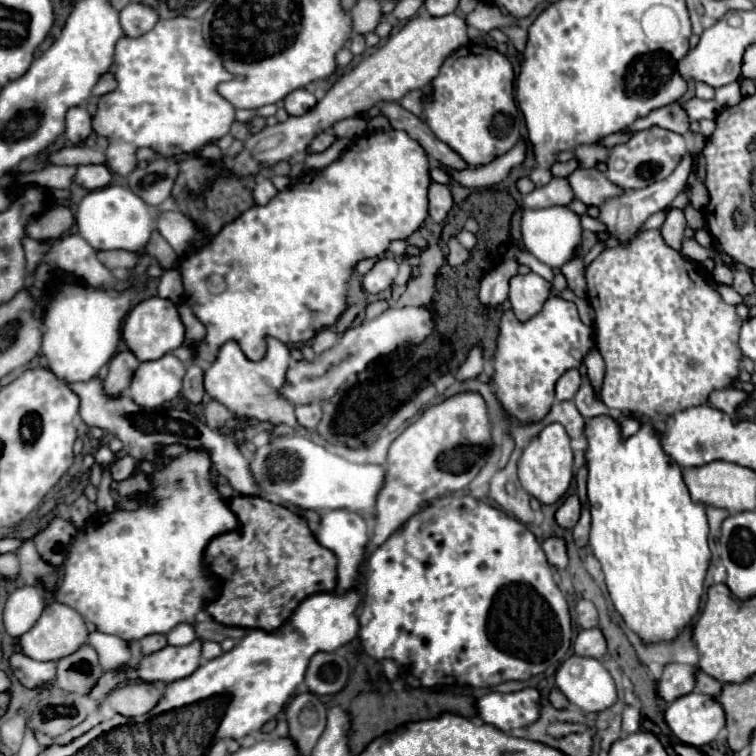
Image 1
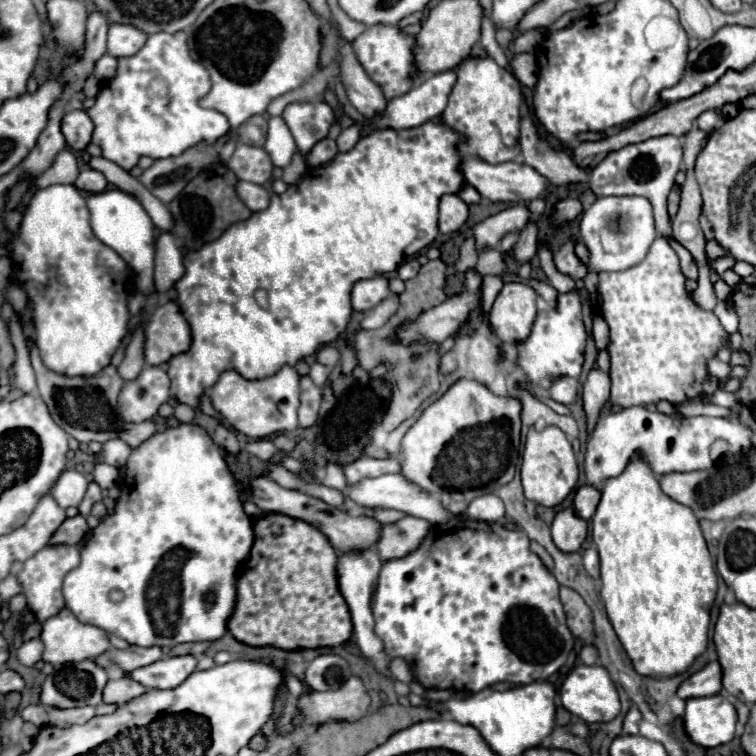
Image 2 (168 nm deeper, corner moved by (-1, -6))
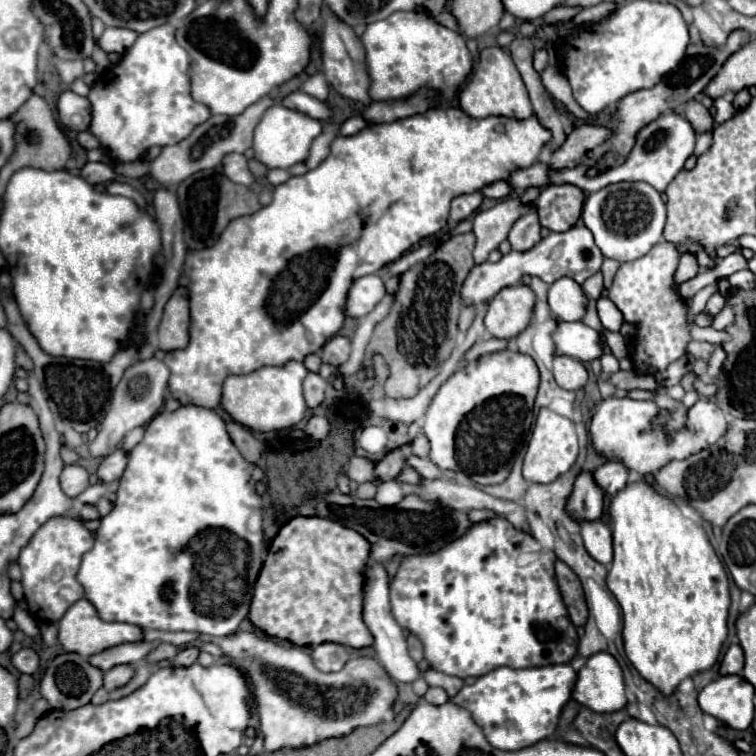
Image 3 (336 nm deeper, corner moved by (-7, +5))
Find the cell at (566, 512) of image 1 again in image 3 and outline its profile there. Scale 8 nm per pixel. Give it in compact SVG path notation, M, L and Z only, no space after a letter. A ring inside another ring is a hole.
M608 461L602 467L598 467L594 473L594 483L608 495L618 493L618 489L622 489L628 481L628 469L622 463L616 461Z

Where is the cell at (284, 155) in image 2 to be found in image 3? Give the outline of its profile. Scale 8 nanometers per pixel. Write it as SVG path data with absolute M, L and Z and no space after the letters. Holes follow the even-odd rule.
M278 103L266 111L266 117L262 117L262 121L258 123L258 129L254 129L252 149L256 153L256 159L260 163L264 163L268 169L274 169L274 167L288 169L294 163L306 161L308 149L310 149L314 137L320 135L320 131L322 131L320 121L314 121L314 119Z

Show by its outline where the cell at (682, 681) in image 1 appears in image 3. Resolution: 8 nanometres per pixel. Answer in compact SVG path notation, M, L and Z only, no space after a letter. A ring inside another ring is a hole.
M730 645L724 659L722 659L722 663L720 663L718 673L720 675L740 675L742 665L744 665L744 655L742 655L740 645Z

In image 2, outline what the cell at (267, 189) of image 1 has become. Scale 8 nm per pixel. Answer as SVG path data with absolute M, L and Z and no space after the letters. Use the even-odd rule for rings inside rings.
M240 180L236 184L236 194L252 212L260 212L260 210L268 208L268 204L270 204L270 192L258 184L250 184L250 182Z

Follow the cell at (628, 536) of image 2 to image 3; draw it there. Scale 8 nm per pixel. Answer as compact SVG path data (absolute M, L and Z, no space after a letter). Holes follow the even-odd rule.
M646 479L626 483L626 487L612 497L608 515L614 559L606 585L622 607L626 657L644 679L656 685L664 695L670 695L682 679L710 669L718 659L720 647L728 635L728 575L716 557L706 531L692 519L684 517L680 507L672 499L660 495Z

